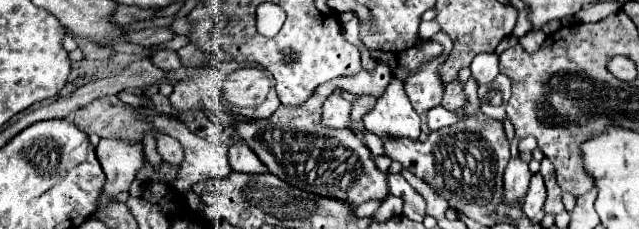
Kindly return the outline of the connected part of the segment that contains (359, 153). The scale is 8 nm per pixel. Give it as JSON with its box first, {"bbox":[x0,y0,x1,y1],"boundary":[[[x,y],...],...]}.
{"bbox":[234,63,390,207],"boundary":[[[378,63],[376,71],[368,73],[362,69],[358,77],[344,77],[338,81],[330,81],[330,85],[322,85],[310,101],[302,109],[286,109],[280,105],[270,119],[244,119],[234,125],[234,131],[242,135],[246,145],[258,155],[258,159],[268,167],[268,171],[276,177],[282,177],[292,187],[308,191],[318,197],[348,201],[352,207],[358,207],[370,199],[384,201],[390,195],[386,173],[376,169],[370,149],[350,131],[350,129],[322,129],[322,105],[330,93],[336,89],[346,89],[348,93],[374,93],[380,97],[390,85],[390,69]]]}

